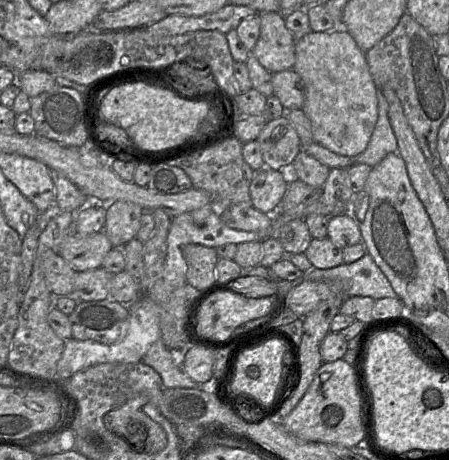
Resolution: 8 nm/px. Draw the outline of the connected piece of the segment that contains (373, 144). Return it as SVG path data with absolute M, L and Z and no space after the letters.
M377 89L378 120L370 142L361 154L350 157L353 164L378 165L388 154L398 153L398 143L390 124L388 102L382 91Z

